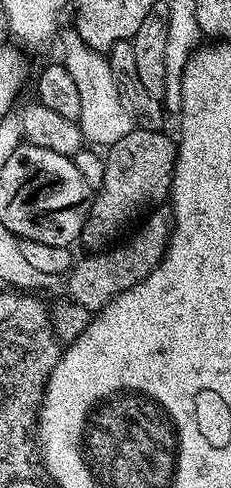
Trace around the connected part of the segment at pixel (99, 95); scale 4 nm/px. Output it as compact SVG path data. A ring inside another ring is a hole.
M63 28L58 31L57 43L59 50L63 53L61 65L73 76L77 92L81 96L81 116L79 127L84 139L88 143L99 148L111 147L115 141L121 140L131 129L133 129L132 115L123 107L123 98L119 95L119 86L115 83L116 75L113 73L108 59L100 51L89 48L85 40L74 28ZM91 64L91 78L84 78Z

